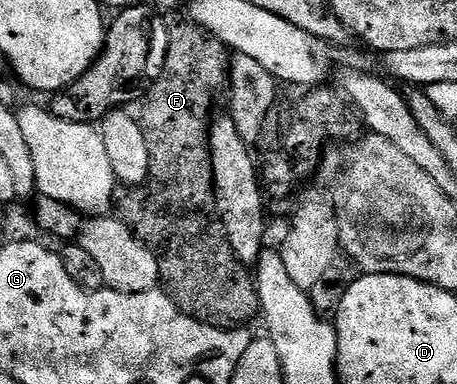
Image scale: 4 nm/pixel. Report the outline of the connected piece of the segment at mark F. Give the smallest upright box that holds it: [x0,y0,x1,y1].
[115,23,261,329]

